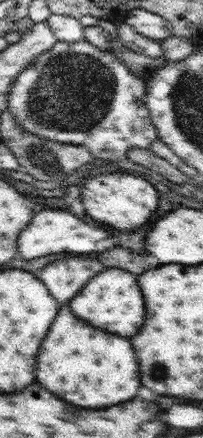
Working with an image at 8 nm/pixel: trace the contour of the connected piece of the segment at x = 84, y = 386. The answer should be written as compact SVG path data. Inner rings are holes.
M63 306L49 328L37 356L37 382L59 398L87 408L105 408L127 402L141 388L139 364L129 338L99 330L77 318L69 306Z

